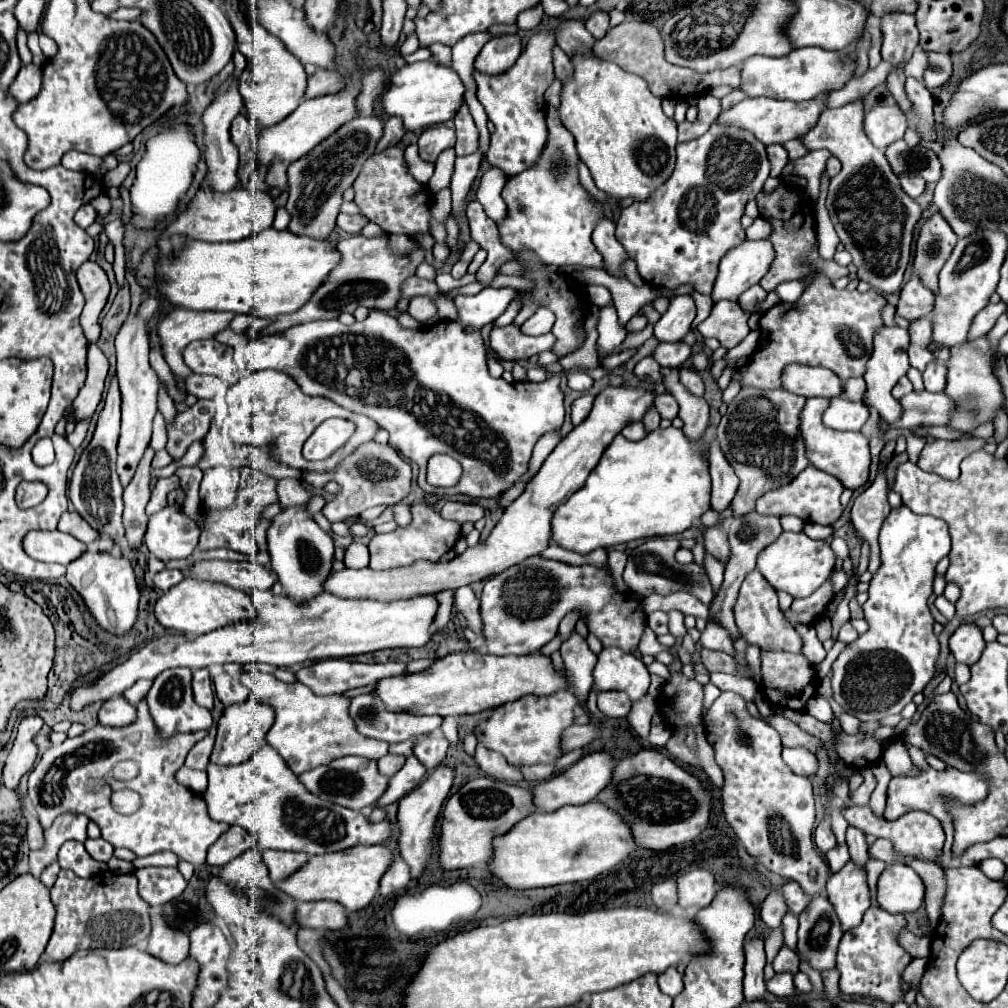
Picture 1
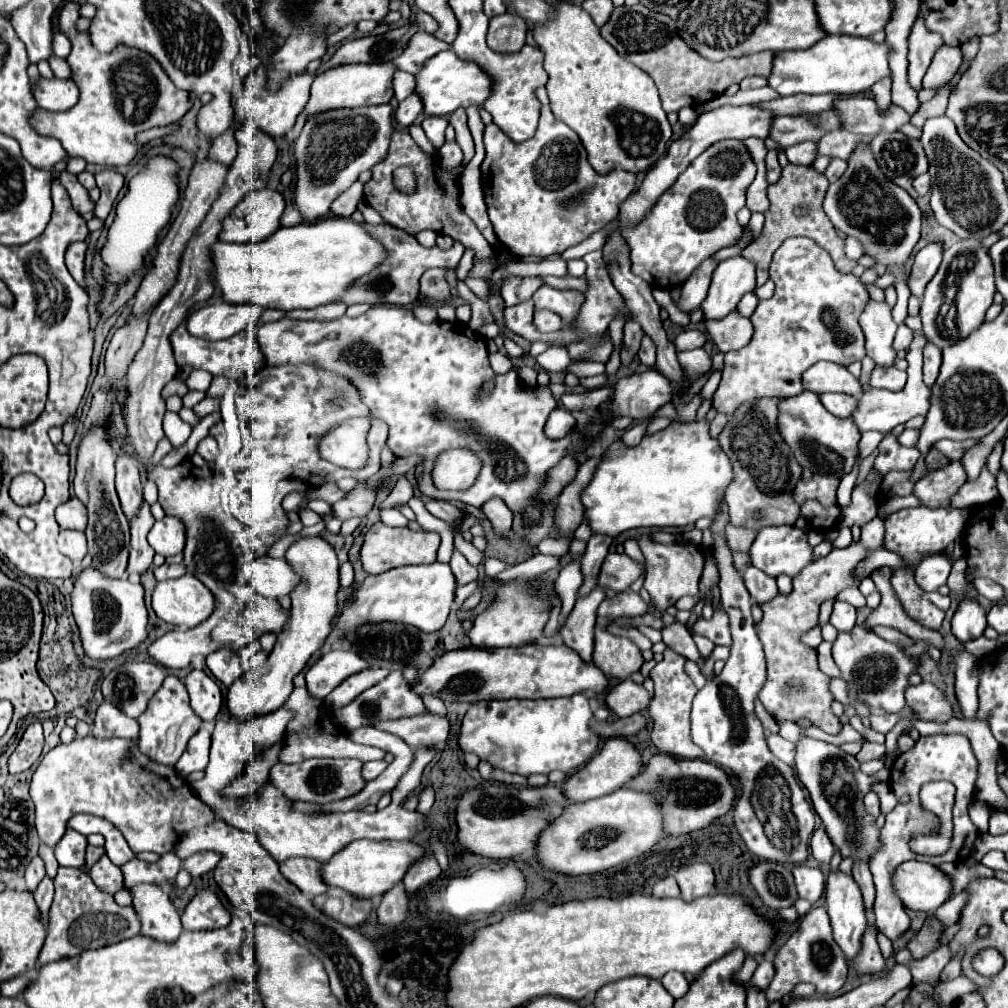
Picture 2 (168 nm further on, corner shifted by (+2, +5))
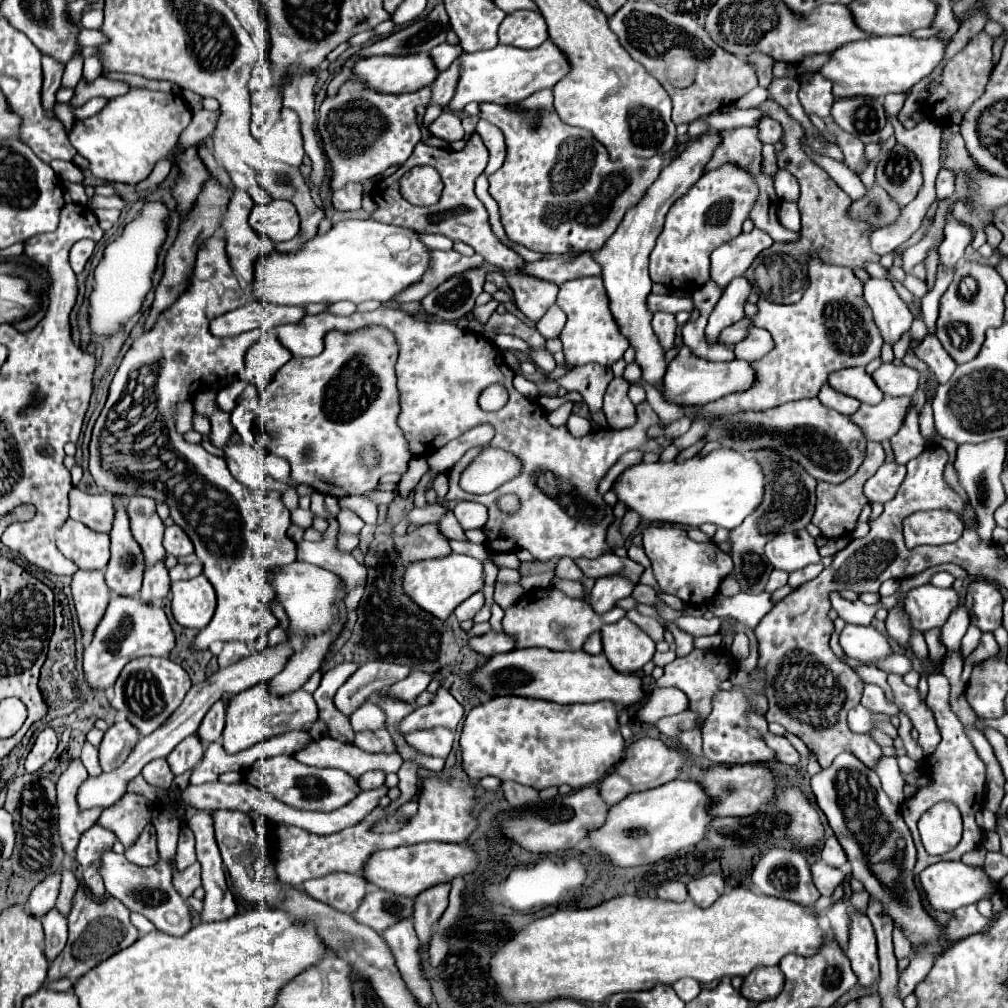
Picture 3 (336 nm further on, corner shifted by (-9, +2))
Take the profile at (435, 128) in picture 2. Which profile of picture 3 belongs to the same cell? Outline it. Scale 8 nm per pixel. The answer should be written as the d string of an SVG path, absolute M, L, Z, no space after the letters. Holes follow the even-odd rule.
M445 110L437 120L433 120L429 124L429 132L437 138L447 140L447 142L455 142L465 136L463 126L461 126L461 118L451 110Z

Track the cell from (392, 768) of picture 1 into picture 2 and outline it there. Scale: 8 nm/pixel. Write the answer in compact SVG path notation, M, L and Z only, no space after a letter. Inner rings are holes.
M368 761L368 763L364 763L364 767L362 767L362 775L364 775L366 781L372 781L372 779L376 779L386 767L388 767L386 761Z

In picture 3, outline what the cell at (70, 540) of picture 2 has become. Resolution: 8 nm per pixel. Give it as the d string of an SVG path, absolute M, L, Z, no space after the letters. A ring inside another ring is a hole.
M67 518L55 536L57 548L81 570L103 570L109 562L109 534L101 534Z

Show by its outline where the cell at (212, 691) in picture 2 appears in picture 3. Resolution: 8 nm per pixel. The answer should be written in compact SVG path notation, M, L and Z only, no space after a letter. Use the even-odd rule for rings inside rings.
M219 700L215 702L215 706L211 706L211 710L205 714L197 736L203 744L211 744L211 742L219 742L221 740L221 732L225 726L225 704Z

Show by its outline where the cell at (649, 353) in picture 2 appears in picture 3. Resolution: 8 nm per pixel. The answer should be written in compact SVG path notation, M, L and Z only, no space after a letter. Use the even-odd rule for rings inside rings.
M655 312L655 316L653 316L653 330L655 330L655 334L659 336L659 342L663 344L665 350L673 348L675 328L677 328L677 322L675 322L675 316L673 316L673 314Z

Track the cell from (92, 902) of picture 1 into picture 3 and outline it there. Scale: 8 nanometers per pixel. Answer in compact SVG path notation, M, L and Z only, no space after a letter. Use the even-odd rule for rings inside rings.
M79 886L73 910L69 914L69 942L65 950L51 962L47 978L51 982L59 978L71 978L75 982L109 956L131 946L137 940L137 936L139 936L137 928L129 922L129 910L119 900L107 898L107 902L95 902L93 898L87 898L87 890Z

